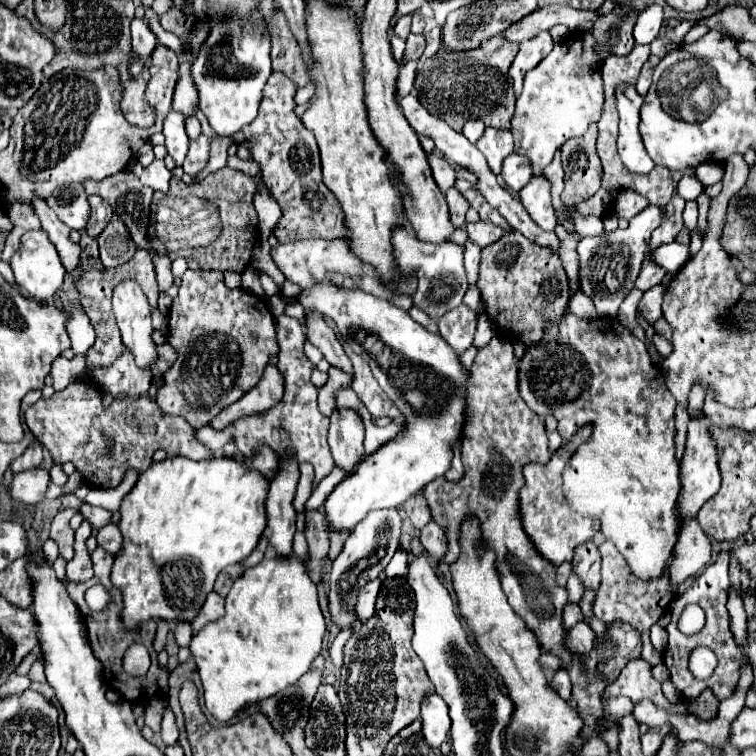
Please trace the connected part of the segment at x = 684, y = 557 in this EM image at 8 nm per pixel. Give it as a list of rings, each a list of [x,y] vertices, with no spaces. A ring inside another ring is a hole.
[[[697,519],[683,523],[679,541],[675,545],[675,561],[669,569],[671,585],[681,585],[689,577],[697,575],[711,559],[711,541],[701,531]]]

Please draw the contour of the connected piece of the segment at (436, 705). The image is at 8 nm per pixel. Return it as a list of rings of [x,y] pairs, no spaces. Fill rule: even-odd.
[[[431,693],[421,701],[421,721],[423,721],[425,741],[431,747],[439,747],[447,739],[451,719],[447,703],[437,693]]]

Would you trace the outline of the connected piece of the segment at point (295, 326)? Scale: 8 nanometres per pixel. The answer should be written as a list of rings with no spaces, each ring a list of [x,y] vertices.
[[[281,315],[281,317],[277,317],[275,327],[277,327],[277,339],[279,339],[279,347],[281,347],[277,369],[281,371],[281,375],[285,379],[283,399],[271,411],[267,411],[263,415],[251,415],[247,419],[237,419],[221,431],[215,431],[213,427],[207,425],[207,427],[197,429],[195,433],[197,433],[199,441],[203,441],[207,447],[211,447],[215,451],[215,455],[221,453],[223,445],[233,441],[237,445],[237,449],[243,451],[247,457],[255,457],[259,447],[267,445],[277,453],[279,461],[295,459],[297,463],[311,463],[315,467],[313,489],[317,489],[319,481],[323,477],[327,477],[331,473],[331,469],[335,467],[335,461],[331,457],[329,443],[327,443],[329,419],[317,407],[317,389],[311,383],[313,363],[303,353],[305,329],[303,329],[301,321]]]

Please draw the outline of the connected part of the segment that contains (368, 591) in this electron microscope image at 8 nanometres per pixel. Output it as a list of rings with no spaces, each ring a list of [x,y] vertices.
[[[375,579],[371,583],[367,583],[359,595],[357,595],[357,603],[355,603],[355,617],[357,623],[365,623],[371,615],[373,615],[373,607],[375,607],[375,599],[379,593],[379,583],[381,579]]]

